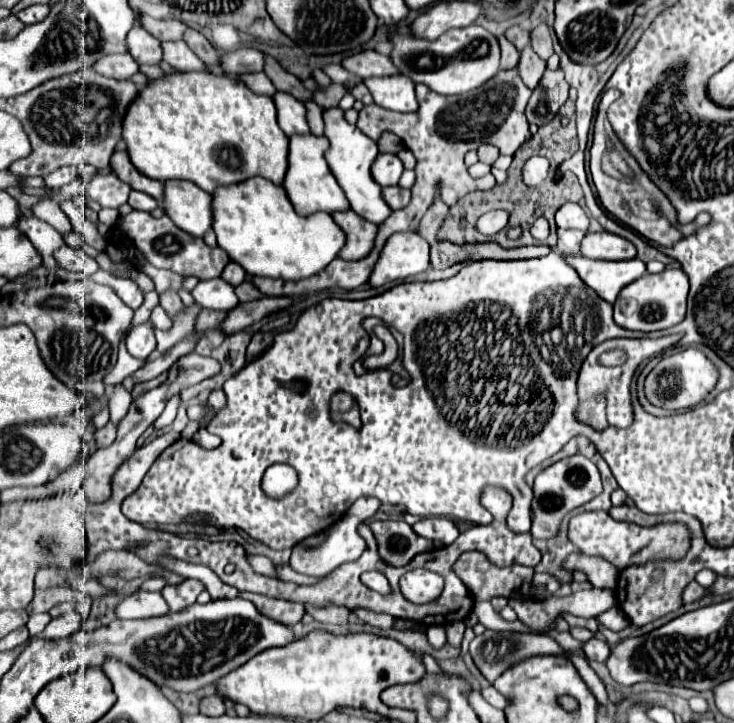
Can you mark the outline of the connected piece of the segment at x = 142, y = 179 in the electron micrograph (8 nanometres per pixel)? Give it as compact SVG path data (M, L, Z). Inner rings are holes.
M125 150L115 152L115 154L111 156L111 172L113 172L119 180L123 180L125 184L129 184L133 190L145 192L145 194L153 196L159 204L163 204L163 182L143 176L143 174L131 164L131 160L129 160L129 156L127 156Z

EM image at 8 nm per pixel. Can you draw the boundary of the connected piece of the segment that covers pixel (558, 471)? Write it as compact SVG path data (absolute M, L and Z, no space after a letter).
M575 454L571 458L565 458L557 464L551 464L549 468L541 470L535 478L535 486L533 486L533 514L535 514L535 520L533 520L533 526L531 526L531 534L533 538L539 538L539 540L547 540L547 538L553 538L559 530L559 522L561 518L575 510L577 506L593 500L595 496L599 496L603 492L603 486L601 486L601 476L599 476L599 470L597 466L581 456L581 454Z

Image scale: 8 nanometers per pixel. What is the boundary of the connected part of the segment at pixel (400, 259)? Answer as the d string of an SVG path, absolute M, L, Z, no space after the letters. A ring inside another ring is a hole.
M393 234L379 254L369 284L379 288L387 282L429 270L429 244L419 234Z

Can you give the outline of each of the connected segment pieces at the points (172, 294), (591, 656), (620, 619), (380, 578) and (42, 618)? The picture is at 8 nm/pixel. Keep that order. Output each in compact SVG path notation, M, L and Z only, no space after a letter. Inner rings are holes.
M167 290L167 292L159 294L159 304L165 308L165 312L167 312L171 318L183 308L183 302L181 302L181 298L177 296L175 290Z
M591 638L583 644L583 652L587 656L587 660L597 660L597 662L605 662L609 656L609 646L605 640L601 638Z
M613 606L611 610L603 612L601 616L597 616L597 620L599 620L603 626L607 626L609 630L613 630L613 632L619 632L619 630L623 630L623 628L629 624L629 620L625 618L625 614L621 612L619 606Z
M365 572L360 579L371 590L375 590L379 594L389 594L389 582L387 582L387 578L381 572Z
M31 614L29 616L29 622L27 622L29 634L31 636L37 636L47 624L49 624L49 614Z

